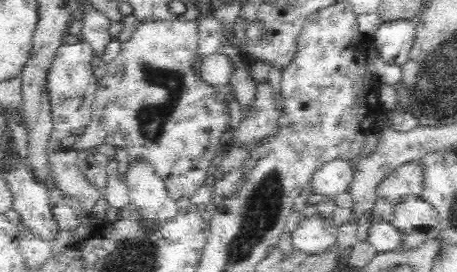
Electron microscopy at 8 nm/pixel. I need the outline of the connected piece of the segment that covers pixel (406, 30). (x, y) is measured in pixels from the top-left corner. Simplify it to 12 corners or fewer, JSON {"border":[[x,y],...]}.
{"border":[[413,20],[384,22],[370,37],[382,61],[402,67],[416,40]]}

